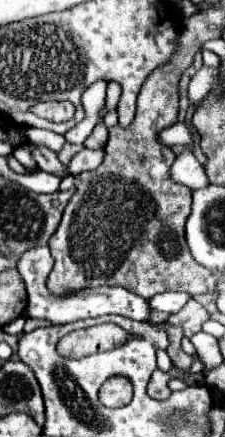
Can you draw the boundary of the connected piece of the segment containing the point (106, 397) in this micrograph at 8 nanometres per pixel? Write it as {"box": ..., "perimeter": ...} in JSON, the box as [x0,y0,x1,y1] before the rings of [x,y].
{"box":[99,376,133,408],"perimeter":[[[113,376],[109,378],[99,392],[99,400],[101,404],[109,406],[109,408],[119,408],[131,402],[133,396],[133,388],[129,384],[129,380],[123,380],[123,376]]]}

